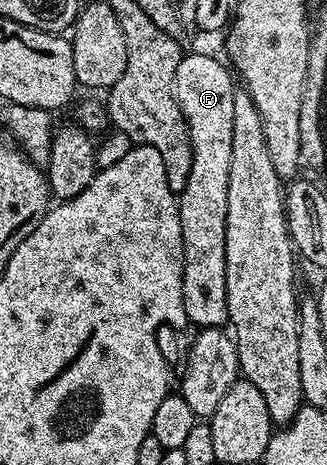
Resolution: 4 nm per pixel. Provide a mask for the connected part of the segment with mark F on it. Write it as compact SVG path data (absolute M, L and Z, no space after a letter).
M195 52L184 55L183 60L177 66L175 75L175 101L181 106L181 114L187 123L189 138L193 146L193 166L189 170L189 178L185 182L182 192L178 193L179 213L181 214L181 234L183 235L183 253L185 262L183 263L183 305L188 321L193 325L199 324L200 329L217 328L228 323L227 319L227 291L225 290L225 214L227 213L227 195L229 194L229 162L233 154L233 98L237 91L236 81L233 79L233 72L226 63L214 60L211 56L206 56L203 52Z

